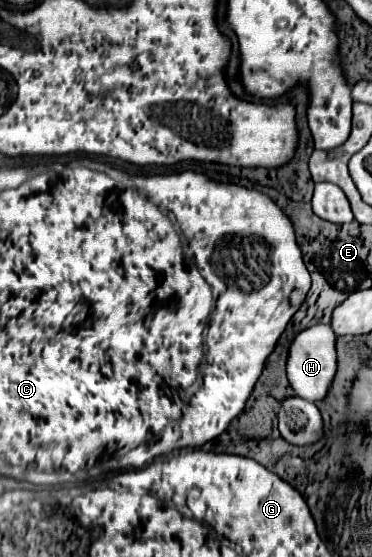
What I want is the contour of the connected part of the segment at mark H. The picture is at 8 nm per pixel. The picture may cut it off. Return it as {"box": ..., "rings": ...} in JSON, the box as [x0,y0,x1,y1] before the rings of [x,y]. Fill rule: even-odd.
{"box":[287,325,337,401],"rings":[[[313,325],[309,329],[303,329],[299,335],[295,335],[295,339],[289,345],[289,353],[287,353],[287,379],[291,389],[307,401],[321,401],[327,391],[329,385],[335,377],[335,369],[337,369],[337,353],[335,353],[335,333],[331,331],[329,325]]]}

